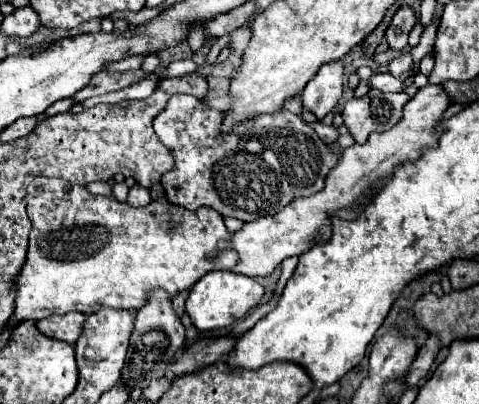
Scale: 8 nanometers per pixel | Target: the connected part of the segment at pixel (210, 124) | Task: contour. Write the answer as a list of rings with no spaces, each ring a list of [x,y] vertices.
[[[175,93],[171,95],[165,111],[161,111],[161,115],[157,115],[157,119],[153,121],[159,141],[171,151],[175,159],[173,169],[161,177],[161,185],[169,203],[185,207],[189,211],[205,205],[219,211],[223,217],[255,221],[259,217],[275,215],[293,199],[309,197],[325,187],[327,173],[335,167],[337,157],[333,155],[333,147],[325,145],[317,137],[317,133],[301,121],[299,115],[287,109],[255,115],[233,127],[229,133],[219,131],[223,117],[223,111],[207,107],[203,99]]]

